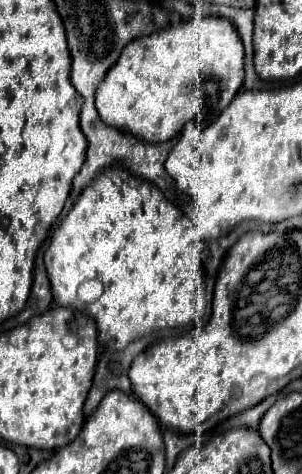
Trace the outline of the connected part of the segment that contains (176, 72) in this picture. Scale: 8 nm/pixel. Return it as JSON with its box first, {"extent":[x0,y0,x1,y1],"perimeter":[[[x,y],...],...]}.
{"extent":[95,17,243,143],"perimeter":[[[197,17],[179,25],[169,25],[163,31],[155,31],[155,35],[129,43],[123,49],[119,63],[115,63],[115,67],[107,73],[107,79],[99,83],[95,105],[103,123],[131,133],[147,143],[163,143],[177,137],[197,111],[201,111],[203,95],[213,95],[213,117],[217,117],[241,89],[243,75],[243,43],[235,27],[231,27],[227,19]]]}

